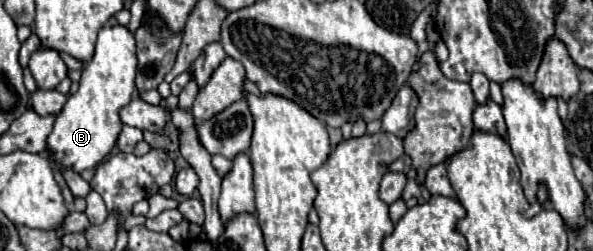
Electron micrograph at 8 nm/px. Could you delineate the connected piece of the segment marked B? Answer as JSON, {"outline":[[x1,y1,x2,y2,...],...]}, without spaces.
{"outline":[[121,24,103,26,99,30,95,54,81,70,79,90,69,96,67,104,55,118,53,132,47,138,47,154,61,164,61,170,73,168,75,172,83,172,85,168,99,166,99,162,109,156,123,128,119,110,129,104,135,90,135,72,137,54,133,32]]}

